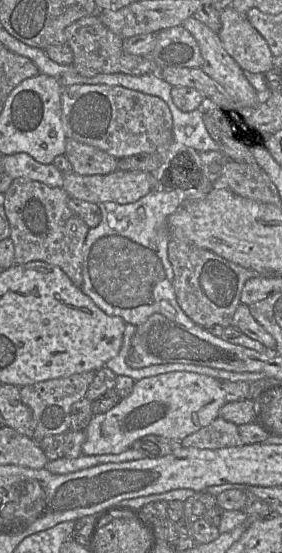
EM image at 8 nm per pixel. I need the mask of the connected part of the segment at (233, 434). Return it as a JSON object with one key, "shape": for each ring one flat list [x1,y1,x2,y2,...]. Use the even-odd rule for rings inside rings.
{"shape":[[217,417,209,425,186,436,181,444,183,447,218,449,244,445,244,440,236,424]]}

